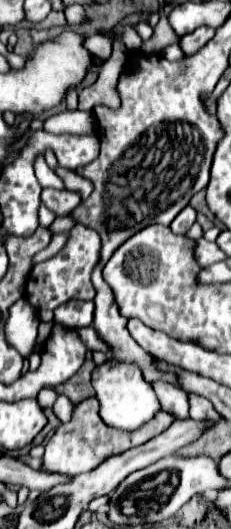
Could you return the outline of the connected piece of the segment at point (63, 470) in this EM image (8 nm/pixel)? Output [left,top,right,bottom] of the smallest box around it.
[44,398,174,476]

